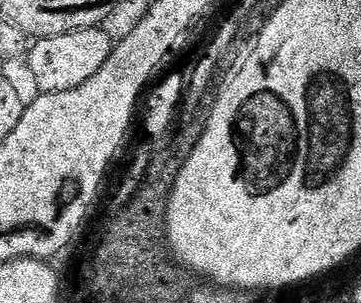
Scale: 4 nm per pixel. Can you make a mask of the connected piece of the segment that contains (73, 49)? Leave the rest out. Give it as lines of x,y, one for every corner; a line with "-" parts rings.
101,26
87,27
85,31
73,31
63,35
47,35
39,38
29,48
28,60
30,59
30,75
39,88
41,94
64,93
68,89
76,89
76,85
84,85
92,73
108,61
112,50
112,39

